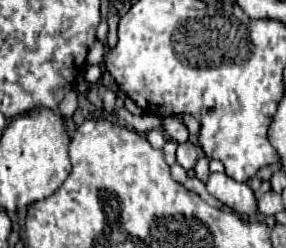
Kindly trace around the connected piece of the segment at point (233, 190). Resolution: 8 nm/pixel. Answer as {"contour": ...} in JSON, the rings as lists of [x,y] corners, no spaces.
{"contour":[[[210,173],[206,189],[212,197],[234,209],[238,215],[252,215],[256,211],[256,197],[246,183],[238,183],[226,173]]]}

